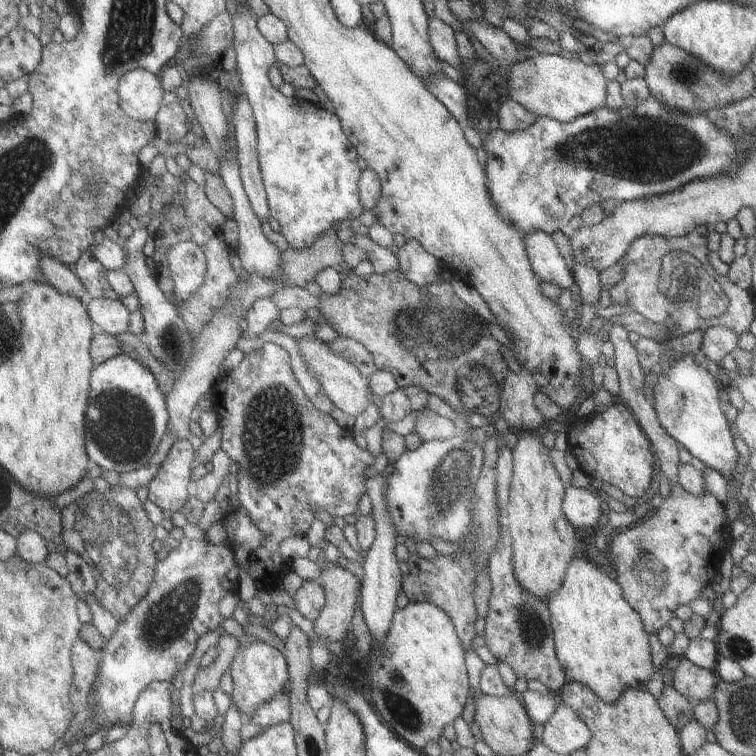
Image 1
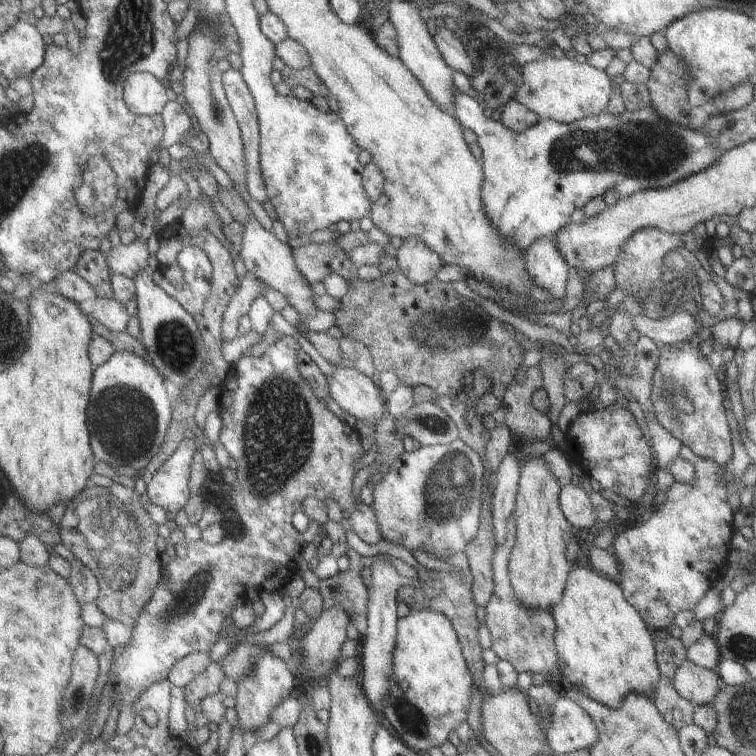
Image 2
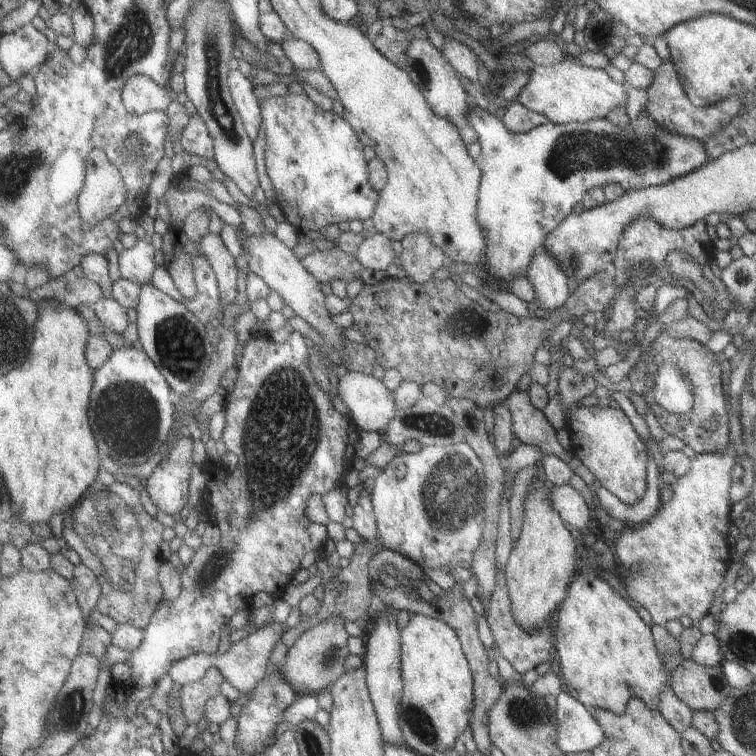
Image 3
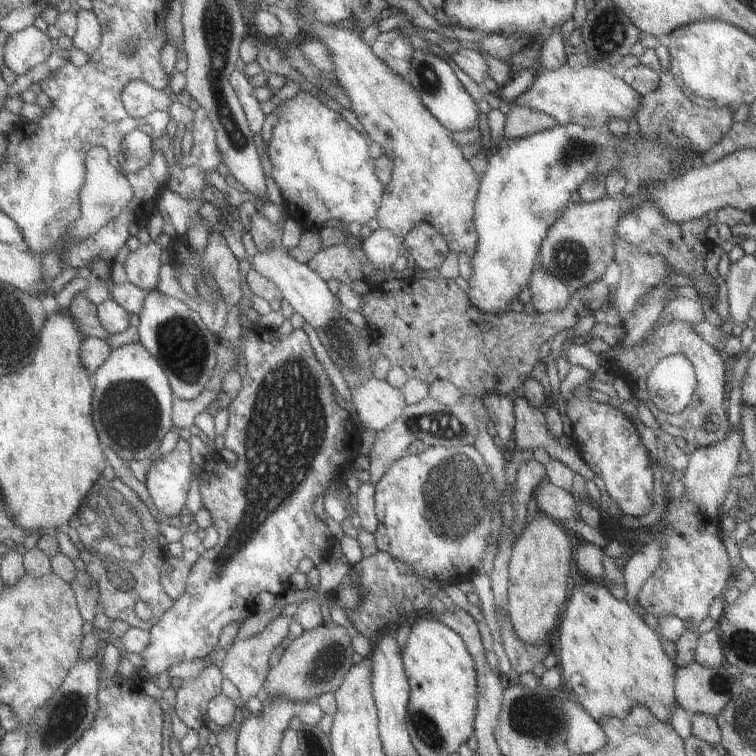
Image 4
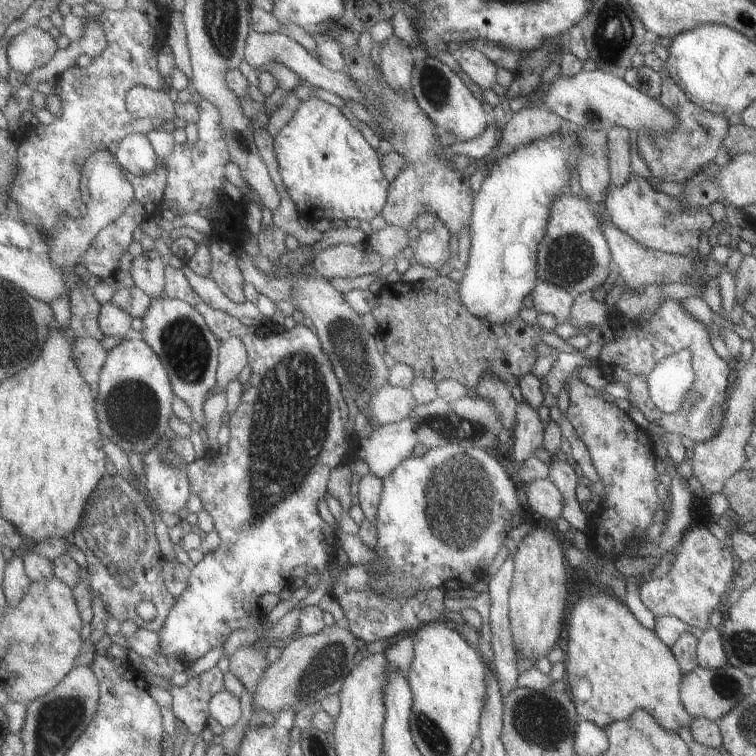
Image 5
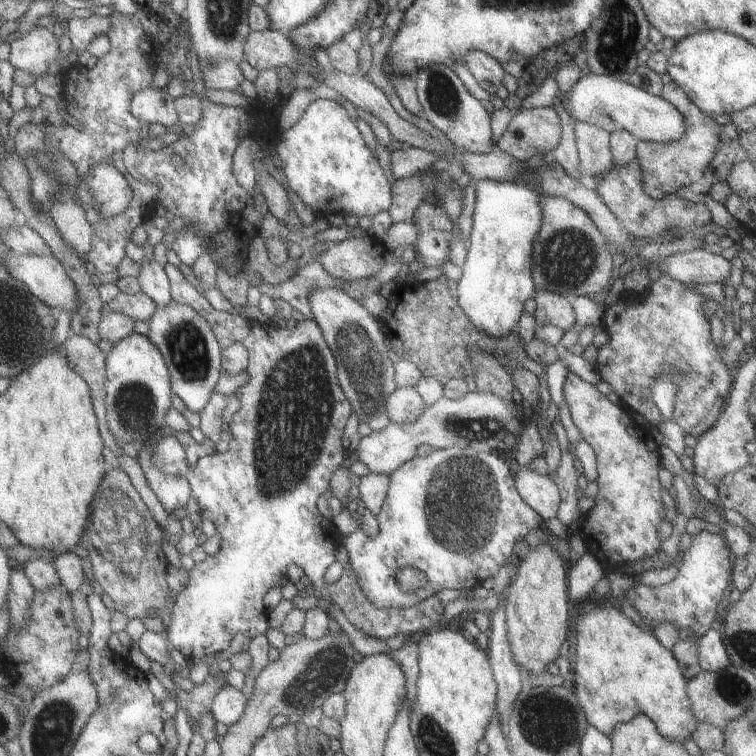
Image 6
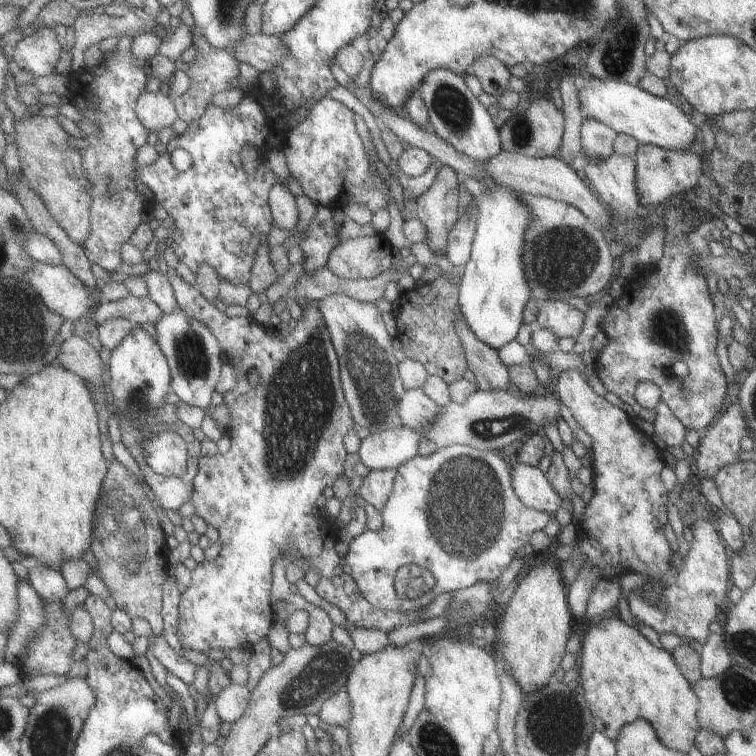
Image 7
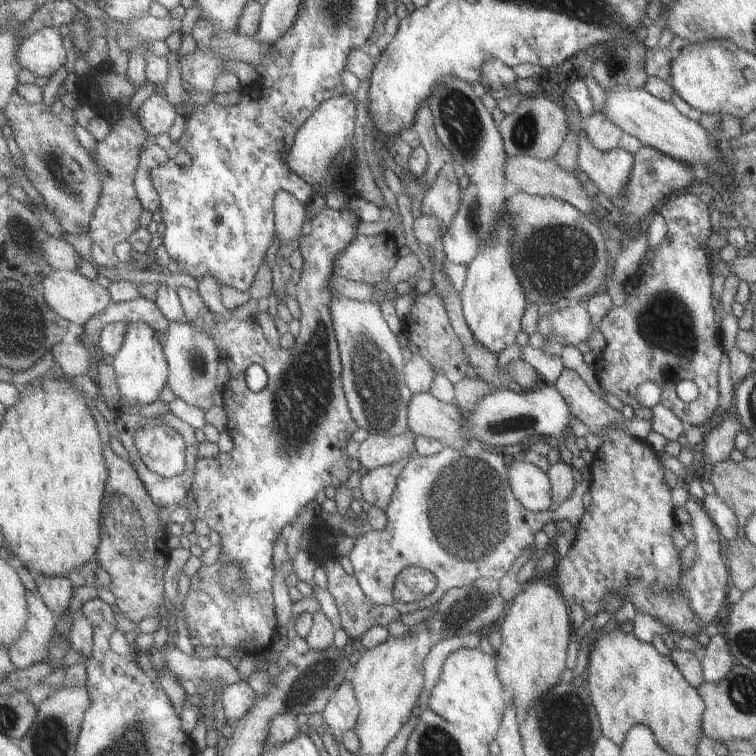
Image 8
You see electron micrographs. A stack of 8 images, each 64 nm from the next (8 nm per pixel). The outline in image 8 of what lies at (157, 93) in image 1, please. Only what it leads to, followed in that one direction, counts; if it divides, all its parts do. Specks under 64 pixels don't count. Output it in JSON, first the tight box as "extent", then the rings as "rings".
{"extent":[137,93,179,136],"rings":[[[153,93],[146,98],[137,111],[138,118],[149,134],[159,136],[168,132],[175,118],[179,116],[177,108],[167,100],[167,96]]]}

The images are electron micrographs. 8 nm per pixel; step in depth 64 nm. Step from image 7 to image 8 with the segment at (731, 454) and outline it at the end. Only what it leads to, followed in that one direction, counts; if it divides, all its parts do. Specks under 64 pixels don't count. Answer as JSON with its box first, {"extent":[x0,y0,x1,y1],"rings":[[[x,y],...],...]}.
{"extent":[703,415,741,469],"rings":[[[736,415],[722,416],[719,424],[704,433],[703,436],[703,462],[706,469],[721,460],[729,459],[729,453],[733,450],[733,438],[741,431],[741,425]]]}

